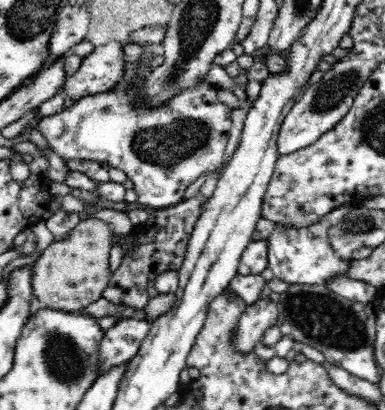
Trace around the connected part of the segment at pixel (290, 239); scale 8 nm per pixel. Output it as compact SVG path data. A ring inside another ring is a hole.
M349 207L334 209L327 216L323 217L317 224L304 228L285 227L283 224L276 224L269 237L267 237L267 261L268 268L274 273L274 277L287 283L307 283L309 285L323 285L331 277L344 277L349 269L350 260L339 260L339 255L335 254L329 240L327 229L331 225L337 225L349 213Z

